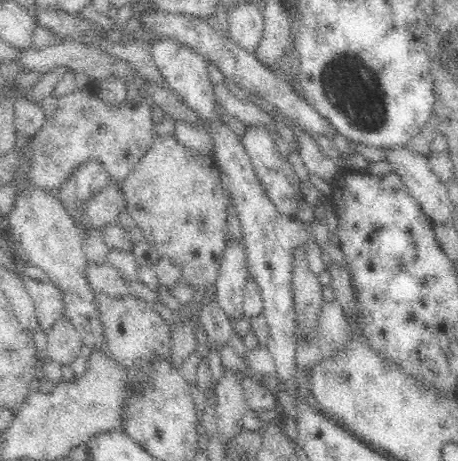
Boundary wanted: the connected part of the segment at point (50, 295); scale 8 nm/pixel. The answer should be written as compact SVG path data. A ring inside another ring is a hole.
M20 275L28 296L32 299L38 329L45 334L50 331L53 323L63 318L64 301L62 293L50 281L37 281Z

